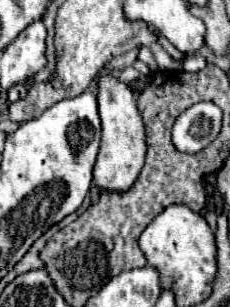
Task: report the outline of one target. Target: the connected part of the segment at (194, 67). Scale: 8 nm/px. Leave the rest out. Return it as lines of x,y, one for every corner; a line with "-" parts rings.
192,54
192,56
186,56
186,60
182,62
182,70
184,72
200,72
206,64
208,62
202,54

